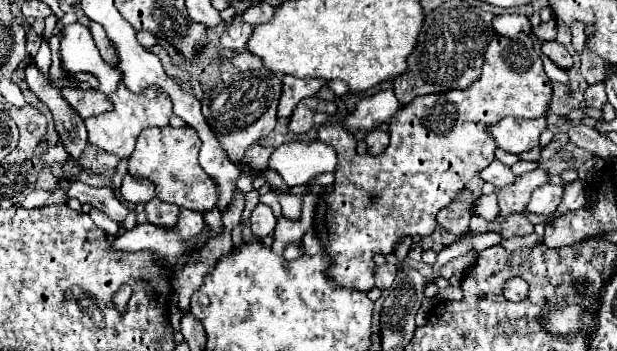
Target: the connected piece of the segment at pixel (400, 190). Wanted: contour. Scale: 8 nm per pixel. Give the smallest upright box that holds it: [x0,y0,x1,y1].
[316,34,552,292]

